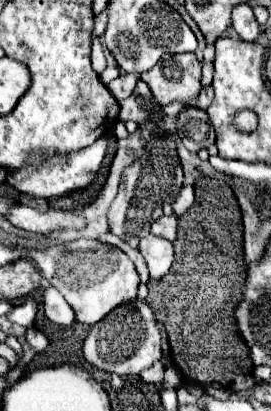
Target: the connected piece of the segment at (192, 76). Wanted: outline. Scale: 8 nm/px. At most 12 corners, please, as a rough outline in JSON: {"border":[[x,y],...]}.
{"border":[[195,53],[163,55],[141,73],[161,107],[197,105],[201,63]]}

